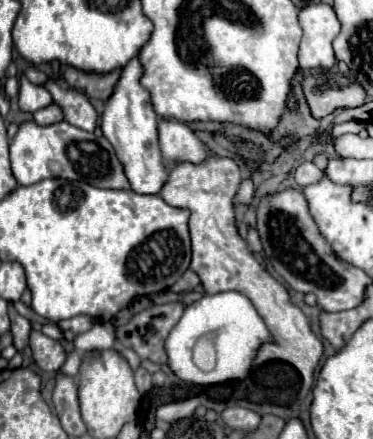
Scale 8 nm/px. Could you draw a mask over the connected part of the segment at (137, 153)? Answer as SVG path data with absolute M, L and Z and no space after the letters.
M132 58L132 62L128 62L128 66L122 70L120 82L116 84L112 98L108 98L106 102L100 126L104 136L116 150L120 164L124 166L124 174L130 182L130 188L138 194L158 196L168 180L168 172L162 164L158 148L158 116L152 108L150 94L140 86L140 76L142 76L142 66L138 58Z

